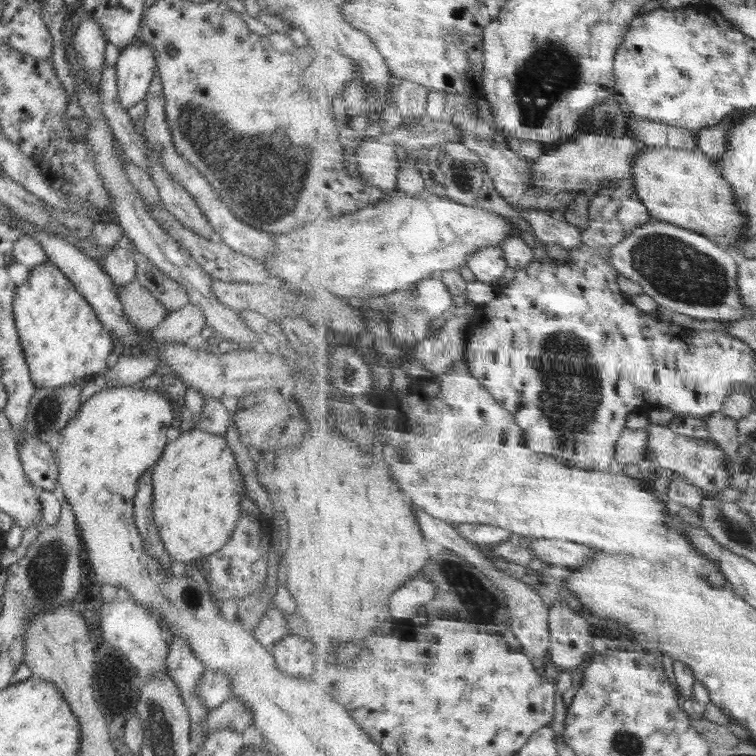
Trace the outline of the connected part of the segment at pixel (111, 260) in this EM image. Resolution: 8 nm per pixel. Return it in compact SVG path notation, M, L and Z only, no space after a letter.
M123 234L114 249L103 260L104 271L116 288L136 280L135 244Z

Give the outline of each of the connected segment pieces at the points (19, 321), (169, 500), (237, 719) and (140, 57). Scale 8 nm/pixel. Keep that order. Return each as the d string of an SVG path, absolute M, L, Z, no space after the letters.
M42 263L30 270L28 283L16 288L12 311L20 347L37 387L83 384L107 370L106 357L113 351L110 334L92 306L53 264Z
M196 426L189 431L181 432L178 438L168 442L164 447L152 468L151 481L154 524L168 554L175 562L188 563L200 560L223 548L235 531L241 515L241 498L245 494L243 477L224 436L210 434Z
M232 696L220 706L209 710L203 724L203 730L208 735L214 733L215 730L226 727L236 732L243 732L252 725L253 722L249 708L241 702L241 698Z
M145 43L133 44L121 49L115 64L120 104L128 111L145 99L147 88L157 73L156 57Z

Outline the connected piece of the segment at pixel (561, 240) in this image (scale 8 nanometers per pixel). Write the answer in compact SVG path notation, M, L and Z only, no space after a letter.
M522 209L523 218L530 222L538 239L544 244L559 244L572 250L579 247L583 241L583 232L566 219L558 220L552 213L544 209Z

